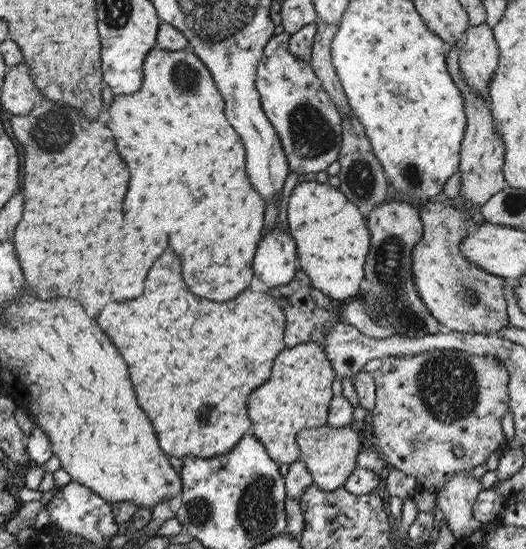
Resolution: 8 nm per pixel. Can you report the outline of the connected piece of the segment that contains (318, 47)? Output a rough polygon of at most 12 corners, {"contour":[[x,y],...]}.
{"contour":[[316,21],[310,69],[340,117],[350,111],[331,61],[338,24]]}

